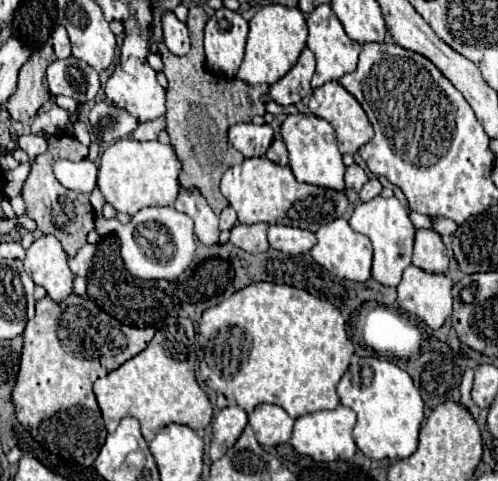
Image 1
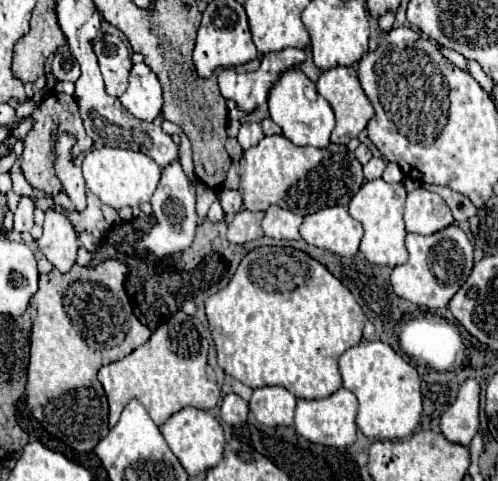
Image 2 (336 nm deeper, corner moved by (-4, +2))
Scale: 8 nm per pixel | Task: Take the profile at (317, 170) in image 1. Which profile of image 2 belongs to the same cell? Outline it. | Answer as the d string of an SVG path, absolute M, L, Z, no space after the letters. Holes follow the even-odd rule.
M289 69L273 85L269 93L269 113L271 119L283 129L283 135L297 147L327 149L331 145L331 131L335 127L335 117L331 107L323 97L319 97L315 83L311 83L299 69Z

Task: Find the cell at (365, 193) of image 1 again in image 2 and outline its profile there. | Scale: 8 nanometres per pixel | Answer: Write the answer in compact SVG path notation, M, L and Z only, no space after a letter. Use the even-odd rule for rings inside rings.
M373 157L373 159L371 159L367 165L363 165L365 179L367 179L367 181L379 179L379 177L381 177L381 173L383 173L383 169L385 169L385 163L383 163L383 159L377 159L377 157Z

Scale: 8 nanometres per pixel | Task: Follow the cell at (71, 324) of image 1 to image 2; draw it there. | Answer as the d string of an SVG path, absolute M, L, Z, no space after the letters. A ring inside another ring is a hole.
M103 261L97 267L81 267L81 265L73 265L73 269L69 273L59 273L57 269L53 269L49 275L41 275L39 277L39 291L35 293L35 297L31 299L31 305L37 309L37 319L33 319L33 329L31 329L31 357L29 357L29 367L27 367L27 405L33 413L33 417L57 439L61 439L63 443L67 443L69 447L73 447L75 451L93 451L95 445L107 435L107 397L103 393L101 397L101 383L97 381L97 371L113 361L119 361L123 357L127 357L133 349L137 349L139 345L143 345L149 337L151 337L151 329L141 325L139 319L133 315L131 303L125 295L123 289L123 281L127 275L127 267L119 261Z

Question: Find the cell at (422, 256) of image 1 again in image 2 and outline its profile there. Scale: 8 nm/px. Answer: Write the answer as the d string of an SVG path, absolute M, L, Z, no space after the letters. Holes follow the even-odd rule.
M415 189L407 195L405 227L409 233L431 235L453 223L451 209L447 209L447 203L437 193Z

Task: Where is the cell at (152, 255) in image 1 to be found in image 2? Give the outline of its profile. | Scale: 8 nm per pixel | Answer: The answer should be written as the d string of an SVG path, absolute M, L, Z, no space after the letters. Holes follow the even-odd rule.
M179 163L163 169L161 183L159 183L159 187L157 187L153 199L151 199L151 207L153 207L155 223L139 239L137 249L151 253L155 259L161 259L161 257L167 257L167 255L173 255L173 253L179 253L179 251L187 251L191 247L193 239L195 239L197 213L195 213L195 191L189 185L189 179L183 173Z

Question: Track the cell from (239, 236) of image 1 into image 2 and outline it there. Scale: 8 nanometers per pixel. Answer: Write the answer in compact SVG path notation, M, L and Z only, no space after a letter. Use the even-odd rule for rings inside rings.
M239 211L235 215L235 219L229 223L227 227L227 239L231 243L249 243L253 239L261 239L263 231L261 231L261 221L263 221L265 213L253 213L253 211Z

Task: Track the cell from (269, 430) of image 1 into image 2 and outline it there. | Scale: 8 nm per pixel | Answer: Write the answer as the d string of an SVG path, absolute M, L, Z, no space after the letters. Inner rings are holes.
M261 387L253 391L249 401L249 411L261 425L279 427L293 425L295 395L283 387Z

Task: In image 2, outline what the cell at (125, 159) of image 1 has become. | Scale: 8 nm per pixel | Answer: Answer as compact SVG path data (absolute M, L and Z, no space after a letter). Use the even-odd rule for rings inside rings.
M101 147L101 149L93 149L85 155L83 177L85 177L87 187L105 205L109 205L113 209L121 209L121 207L139 207L141 203L151 201L151 197L159 185L159 179L161 179L161 169L145 153L131 151L131 149Z

